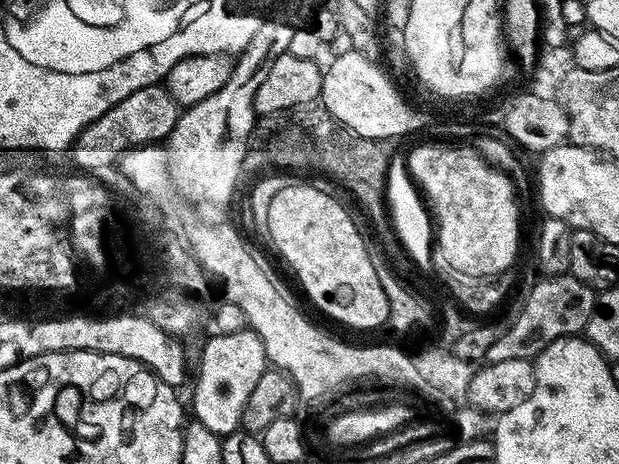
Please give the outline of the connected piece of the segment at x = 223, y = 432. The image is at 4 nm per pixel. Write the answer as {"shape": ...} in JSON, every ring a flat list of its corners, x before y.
{"shape":[[247,326,234,334,208,336,205,341,200,352,200,369,196,372,196,393,192,396,190,412,198,422,202,422,202,426,206,426,206,430,223,438,240,428,246,398,250,398,270,361,262,338]]}

